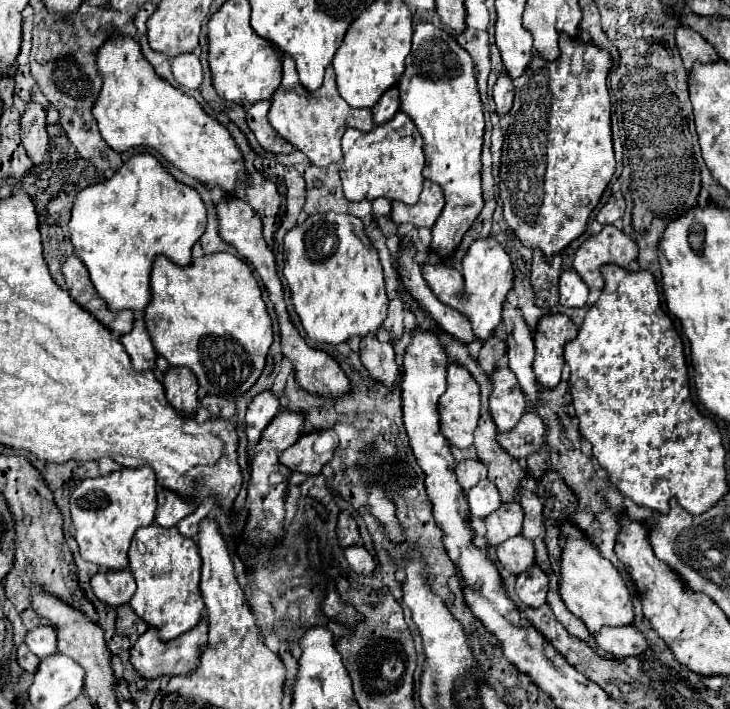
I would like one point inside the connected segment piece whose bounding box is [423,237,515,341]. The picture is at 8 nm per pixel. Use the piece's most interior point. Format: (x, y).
(487, 269)

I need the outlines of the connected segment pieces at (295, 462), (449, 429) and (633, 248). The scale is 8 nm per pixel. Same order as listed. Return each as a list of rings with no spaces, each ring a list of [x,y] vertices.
[[[315,433],[301,435],[289,449],[285,449],[279,455],[279,463],[285,465],[291,471],[299,471],[299,473],[305,473],[305,475],[317,475],[317,473],[321,473],[321,467],[327,465],[333,459],[333,451],[317,455],[313,451],[315,439],[317,439]]]
[[[449,363],[447,367],[447,391],[439,397],[439,415],[441,431],[453,447],[465,449],[473,445],[473,433],[479,423],[479,389],[477,381],[473,381],[471,375],[465,373],[459,363]]]
[[[605,225],[575,251],[573,267],[589,289],[603,289],[599,267],[603,263],[627,267],[633,259],[637,259],[637,243],[615,225]]]

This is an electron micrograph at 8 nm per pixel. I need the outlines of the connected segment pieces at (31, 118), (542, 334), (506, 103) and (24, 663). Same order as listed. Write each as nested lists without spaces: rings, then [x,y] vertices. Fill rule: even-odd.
[[[27,103],[25,113],[21,117],[21,141],[27,151],[27,157],[33,165],[43,165],[43,161],[51,155],[51,141],[47,135],[45,109],[37,103]]]
[[[547,313],[537,321],[533,333],[535,339],[535,361],[533,371],[543,387],[555,387],[561,381],[563,343],[577,335],[575,323],[563,313]]]
[[[503,71],[497,77],[497,83],[493,87],[493,99],[495,99],[499,115],[503,115],[503,113],[509,111],[509,107],[513,103],[513,79],[509,79],[507,71]]]
[[[23,643],[23,645],[19,645],[19,649],[17,649],[17,663],[19,663],[21,669],[25,669],[27,673],[33,673],[33,671],[37,669],[37,665],[39,665],[39,657],[33,655],[33,653],[29,651],[29,647],[25,647],[25,643]]]

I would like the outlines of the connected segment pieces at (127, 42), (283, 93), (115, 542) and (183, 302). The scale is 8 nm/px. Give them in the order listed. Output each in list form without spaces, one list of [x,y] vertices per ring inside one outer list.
[[[111,33],[97,49],[95,63],[103,85],[91,111],[101,137],[111,149],[153,147],[183,173],[211,187],[219,185],[225,193],[233,193],[235,183],[247,179],[243,155],[229,131],[209,117],[193,97],[187,97],[181,89],[159,77],[133,37]]]
[[[283,55],[283,81],[273,93],[269,123],[283,139],[287,139],[299,151],[303,151],[311,163],[319,167],[327,167],[329,163],[339,163],[343,157],[341,135],[345,133],[345,127],[357,127],[359,131],[369,131],[373,127],[373,117],[371,117],[371,109],[349,107],[349,103],[345,103],[345,99],[339,97],[335,85],[335,71],[331,65],[325,69],[323,85],[315,91],[309,91],[299,83],[291,55]]]
[[[151,467],[121,469],[111,475],[81,481],[71,493],[71,519],[81,557],[107,569],[127,569],[127,549],[133,533],[137,527],[153,523],[155,509],[157,481]]]
[[[231,253],[193,257],[187,267],[173,263],[165,255],[157,255],[151,269],[151,301],[145,307],[145,327],[155,351],[173,367],[191,369],[207,393],[219,397],[229,397],[231,393],[233,399],[253,387],[263,371],[267,351],[273,343],[271,319],[265,309],[259,283],[251,269]]]

